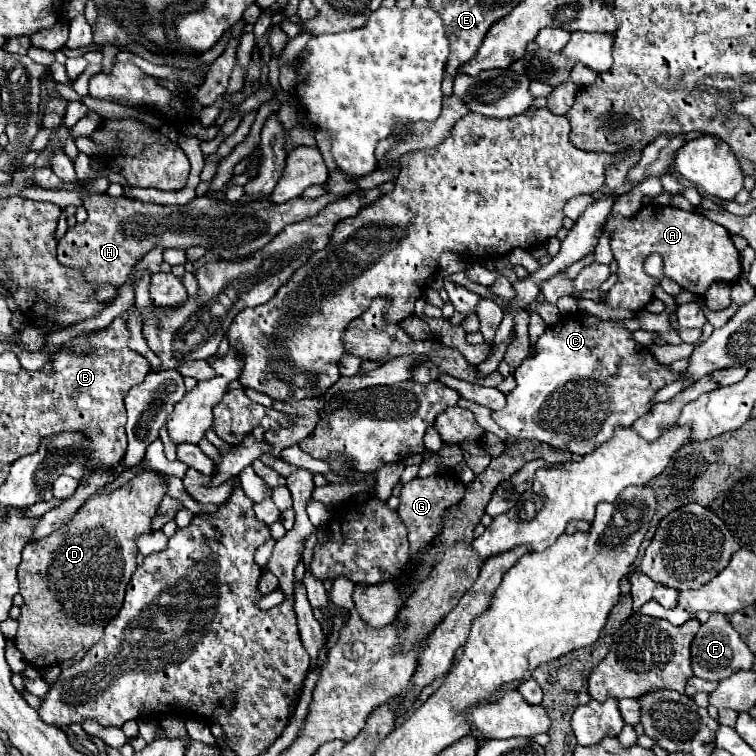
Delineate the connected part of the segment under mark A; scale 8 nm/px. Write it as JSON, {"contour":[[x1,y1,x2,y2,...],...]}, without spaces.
{"contour":[[652,202,644,206,634,218,610,218,606,232,612,232,610,246,618,262,618,282,604,296,604,302,610,306,640,310,652,300,652,290,658,286,658,280,650,278,642,270,642,262,654,252,664,258,664,274,680,284,680,288,696,296,704,296,712,282,736,282,742,272,738,250,732,244,730,232,698,212,686,212,674,206,658,206]]}

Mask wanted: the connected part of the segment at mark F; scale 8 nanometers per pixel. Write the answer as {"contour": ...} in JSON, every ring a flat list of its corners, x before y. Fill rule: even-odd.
{"contour":[[710,614,708,622,700,626,698,634,692,640,692,670,694,676,702,680,724,680,732,676,732,672,738,670,750,670,754,664,754,654,750,656,750,648,744,644,744,640,738,636,738,632,728,622,728,616,724,614]]}

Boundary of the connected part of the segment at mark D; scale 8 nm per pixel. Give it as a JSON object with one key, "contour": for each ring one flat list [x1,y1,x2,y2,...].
{"contour":[[146,460,140,464,142,470,130,478,124,486,108,494,94,494,86,504,76,512,76,516,52,532,46,538,30,542,22,550,22,562,18,564,18,582,20,594,24,598,22,614,18,618,18,634,14,638,16,648,24,654,28,664,46,670,50,666,72,660,82,648,92,648,106,628,106,624,120,612,126,586,130,576,136,570,136,544,134,538,150,532,150,520,156,516,156,508,166,494,166,478,146,466]]}

